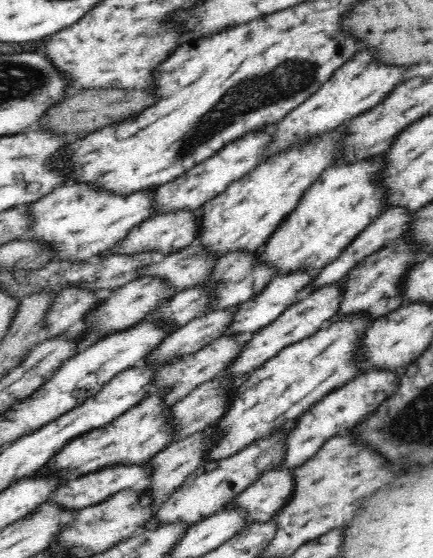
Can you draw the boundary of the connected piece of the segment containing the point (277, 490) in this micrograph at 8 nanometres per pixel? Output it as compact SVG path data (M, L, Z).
M280 465L267 470L232 505L246 509L248 522L268 522L283 509L295 489L295 469Z

